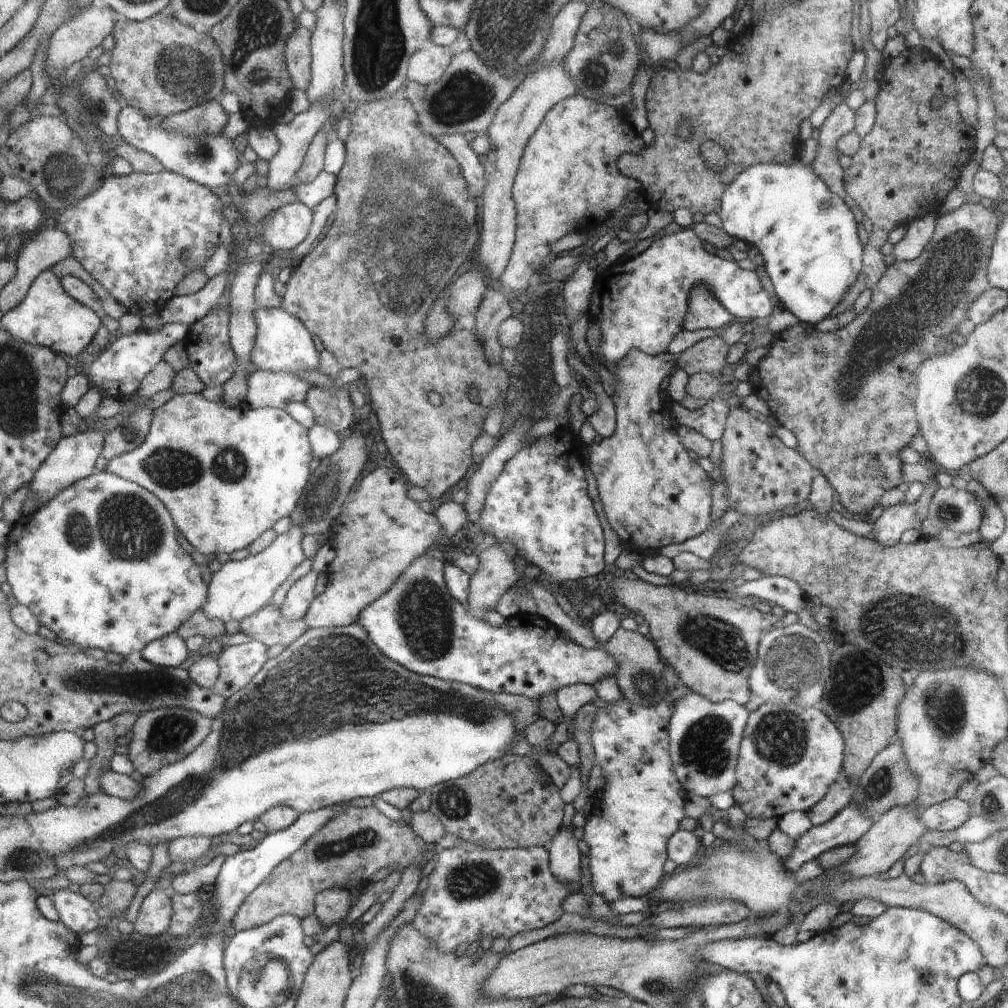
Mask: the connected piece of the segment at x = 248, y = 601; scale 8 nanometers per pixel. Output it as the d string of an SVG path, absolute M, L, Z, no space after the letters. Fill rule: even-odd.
M291 526L288 532L277 535L262 552L223 565L210 580L209 600L203 608L206 618L221 620L224 624L230 621L241 623L248 616L262 610L264 604L270 602L272 594L287 580L289 573L304 560L300 540L302 528Z

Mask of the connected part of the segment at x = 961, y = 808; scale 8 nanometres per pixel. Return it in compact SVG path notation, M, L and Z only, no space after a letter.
M959 797L945 800L922 809L920 820L924 822L927 830L954 830L967 821L970 806L967 801Z

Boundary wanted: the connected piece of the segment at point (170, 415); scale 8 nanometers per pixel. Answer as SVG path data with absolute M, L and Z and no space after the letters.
M176 393L163 406L154 410L150 434L143 446L136 449L136 452L130 452L128 456L119 456L110 460L108 472L113 472L122 476L122 478L141 484L153 494L159 496L170 510L176 526L182 535L198 550L198 552L207 554L220 554L236 552L248 548L254 543L263 532L266 532L271 526L274 526L280 518L291 516L292 512L298 506L302 499L304 488L308 487L308 480L311 480L310 460L312 460L312 447L308 442L308 429L299 424L296 420L286 413L283 408L250 408L246 404L240 404L237 407L230 406L228 402L220 399L216 402L210 402L204 394L181 394Z

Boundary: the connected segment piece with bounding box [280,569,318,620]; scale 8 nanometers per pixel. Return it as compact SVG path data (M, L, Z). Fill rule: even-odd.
M311 569L292 584L280 608L286 620L301 620L305 617L315 598L314 589L317 576L318 572Z

